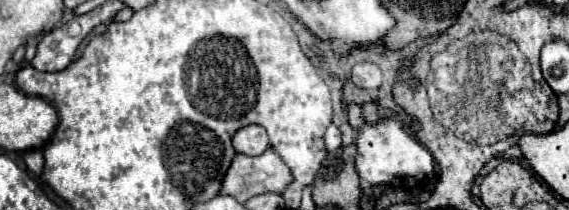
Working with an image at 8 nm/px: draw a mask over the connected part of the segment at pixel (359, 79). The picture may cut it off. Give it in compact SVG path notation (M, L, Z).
M363 61L351 69L351 81L367 91L377 91L381 85L381 71L371 61Z

